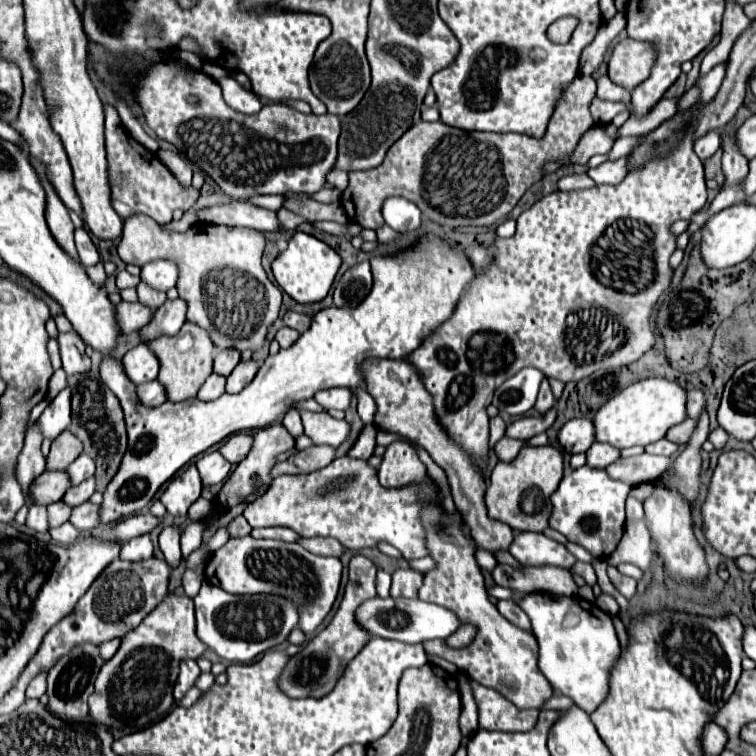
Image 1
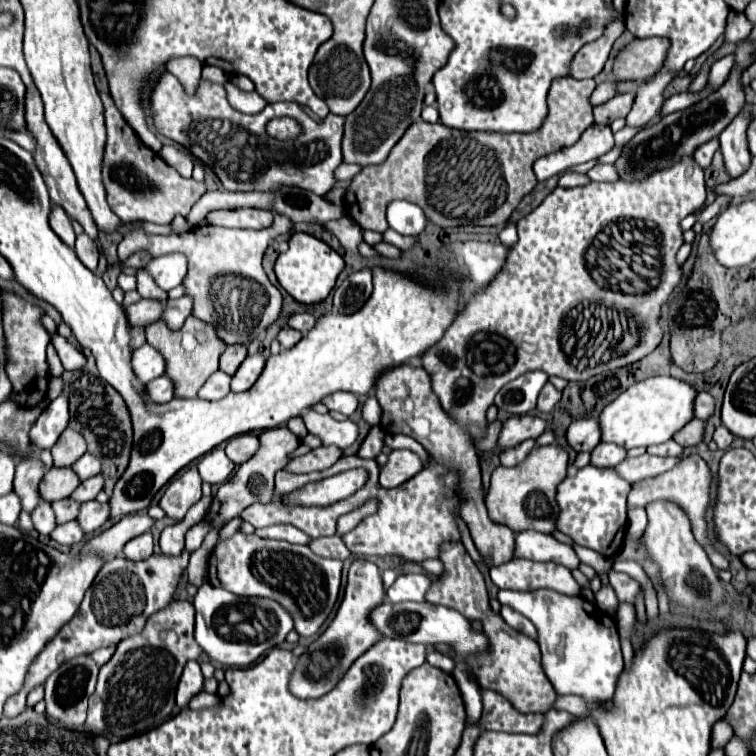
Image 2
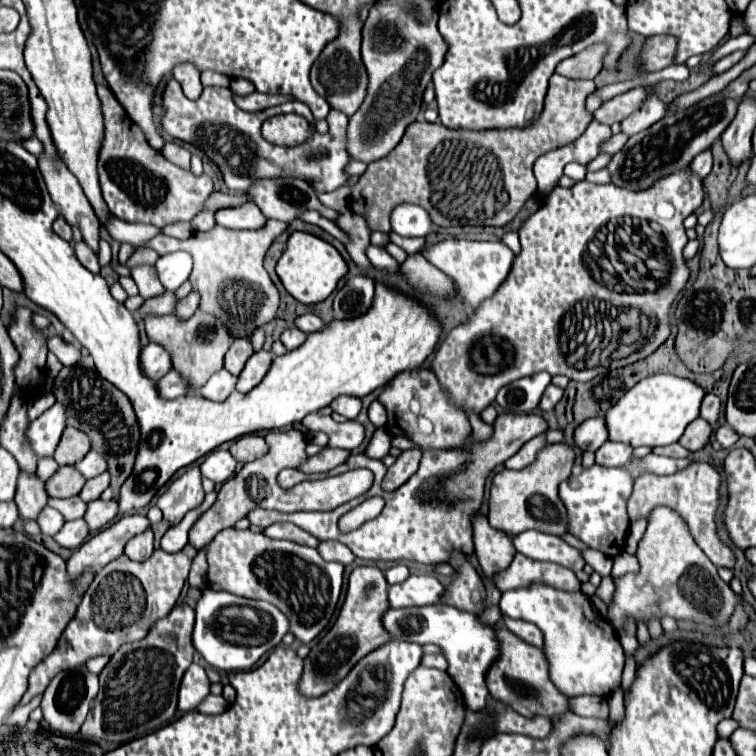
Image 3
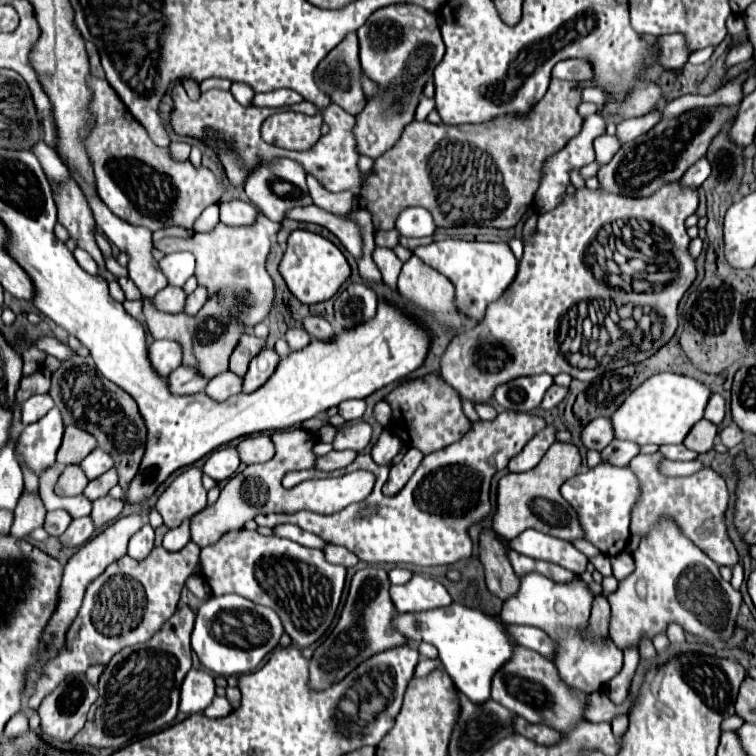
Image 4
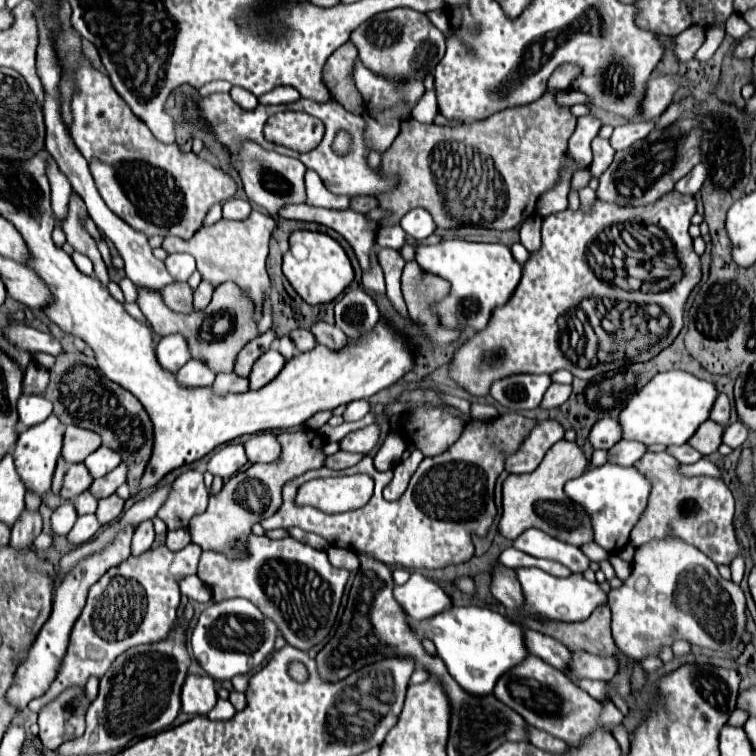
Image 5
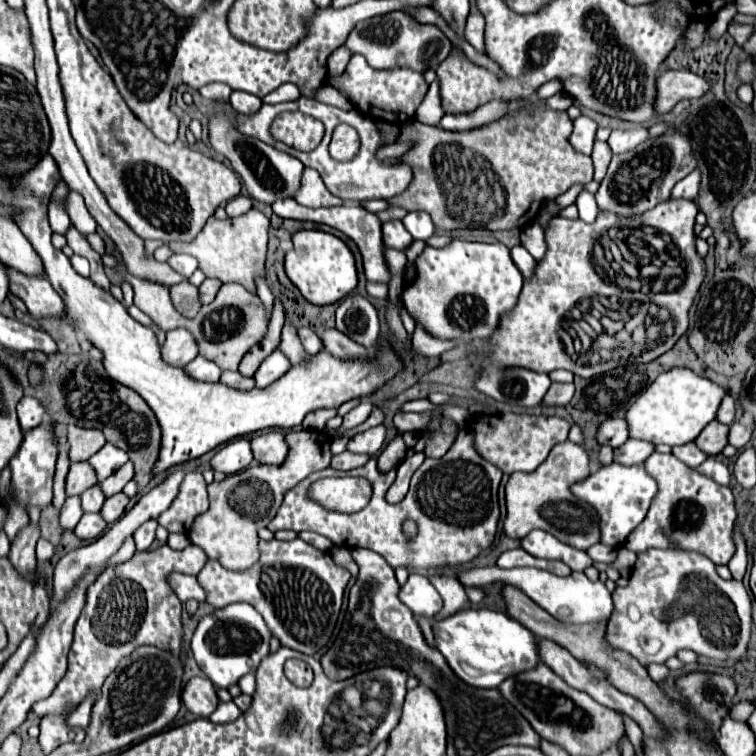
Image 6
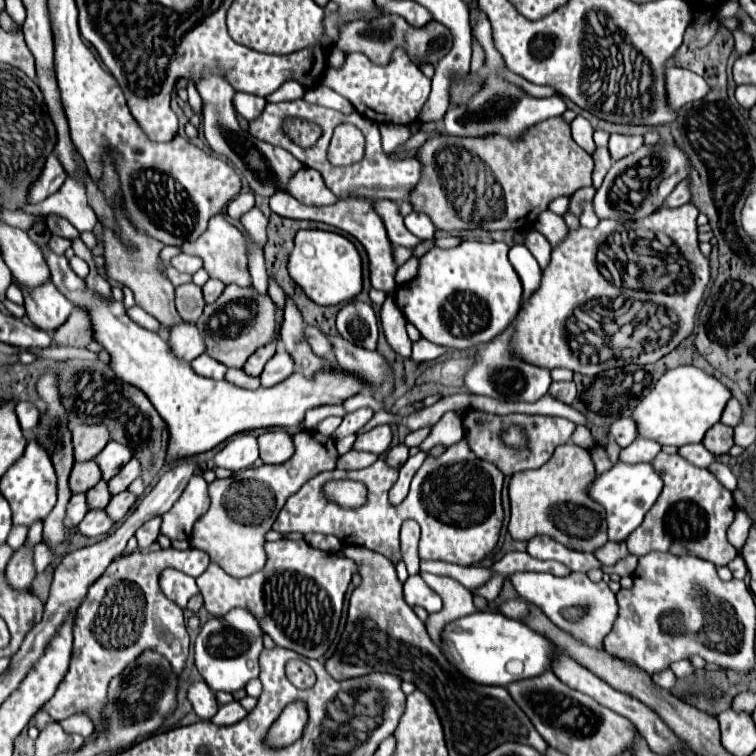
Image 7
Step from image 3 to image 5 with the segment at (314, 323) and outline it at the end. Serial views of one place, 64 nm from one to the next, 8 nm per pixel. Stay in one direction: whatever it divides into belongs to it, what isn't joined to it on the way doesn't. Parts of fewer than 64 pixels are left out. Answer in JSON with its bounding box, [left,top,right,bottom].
[312,322,350,350]

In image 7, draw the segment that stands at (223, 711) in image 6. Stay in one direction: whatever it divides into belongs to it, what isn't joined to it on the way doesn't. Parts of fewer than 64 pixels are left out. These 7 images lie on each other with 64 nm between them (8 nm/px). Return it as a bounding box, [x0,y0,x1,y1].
[212,702,246,726]

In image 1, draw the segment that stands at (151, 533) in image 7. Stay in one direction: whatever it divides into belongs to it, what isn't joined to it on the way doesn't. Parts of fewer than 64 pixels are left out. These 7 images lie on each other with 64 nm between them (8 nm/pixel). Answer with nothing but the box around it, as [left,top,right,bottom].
[120,534,152,562]

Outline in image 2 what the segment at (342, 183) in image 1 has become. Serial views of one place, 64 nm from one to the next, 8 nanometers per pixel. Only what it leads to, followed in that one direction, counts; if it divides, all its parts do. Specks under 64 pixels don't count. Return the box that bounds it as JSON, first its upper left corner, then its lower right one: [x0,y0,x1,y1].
[336,164,362,180]

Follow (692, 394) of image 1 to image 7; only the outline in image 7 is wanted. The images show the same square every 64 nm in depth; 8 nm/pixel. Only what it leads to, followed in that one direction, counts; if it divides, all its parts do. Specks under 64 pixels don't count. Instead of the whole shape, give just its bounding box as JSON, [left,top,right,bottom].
[722,398,742,426]

